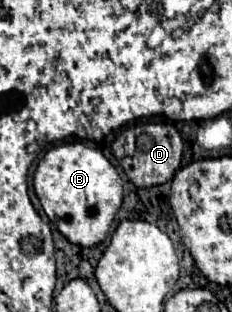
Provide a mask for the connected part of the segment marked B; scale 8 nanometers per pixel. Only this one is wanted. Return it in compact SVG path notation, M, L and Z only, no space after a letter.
M80 141L56 145L44 155L34 173L34 191L56 229L80 247L102 243L122 205L122 179L118 171L102 151Z

